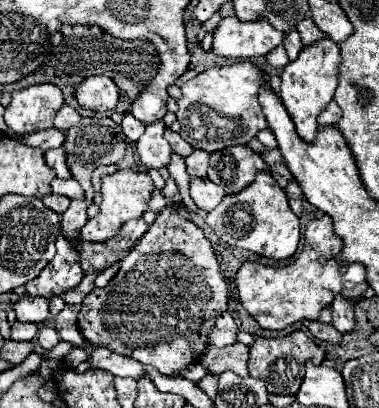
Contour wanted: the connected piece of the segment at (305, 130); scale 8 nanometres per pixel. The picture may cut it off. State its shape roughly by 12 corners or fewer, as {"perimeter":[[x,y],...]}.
{"perimeter":[[302,48],[282,72],[280,100],[304,142],[332,102],[340,50]]}

